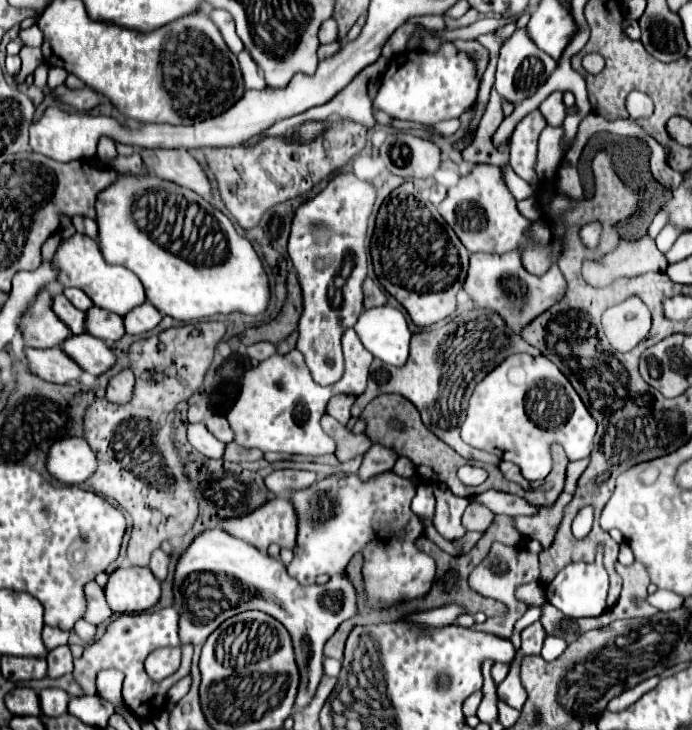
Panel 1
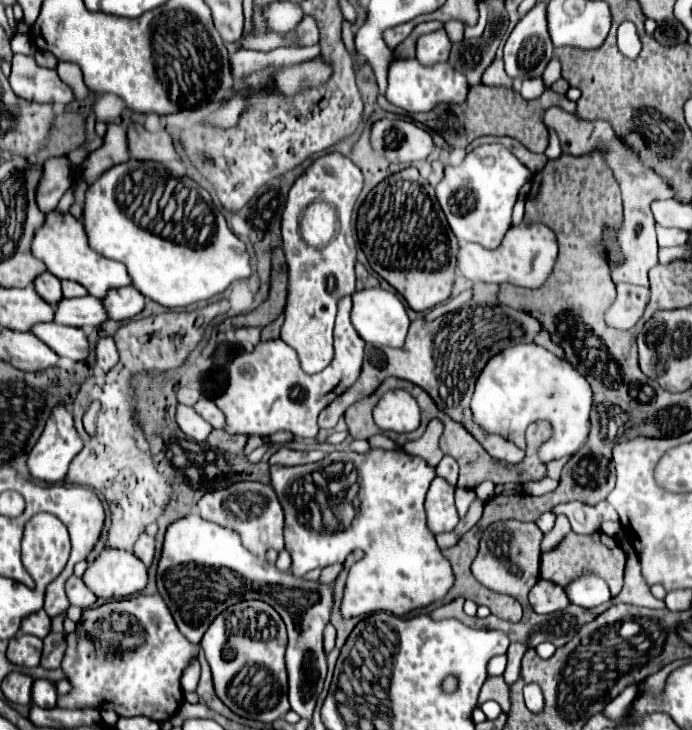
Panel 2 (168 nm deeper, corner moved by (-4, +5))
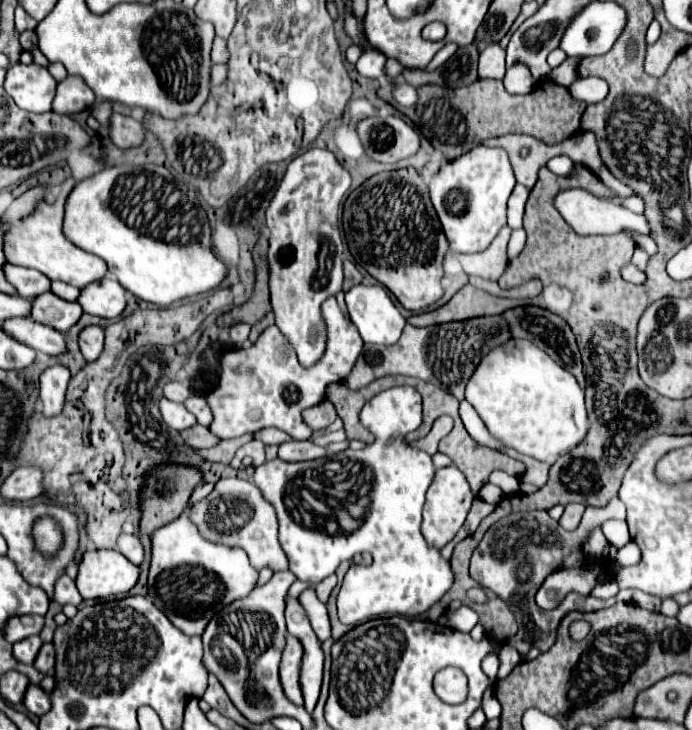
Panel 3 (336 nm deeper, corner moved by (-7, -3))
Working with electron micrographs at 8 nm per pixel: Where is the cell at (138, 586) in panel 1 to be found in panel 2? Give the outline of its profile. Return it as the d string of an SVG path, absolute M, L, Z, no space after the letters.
M106 548L94 564L88 566L84 582L98 598L122 600L146 588L148 568L134 552Z

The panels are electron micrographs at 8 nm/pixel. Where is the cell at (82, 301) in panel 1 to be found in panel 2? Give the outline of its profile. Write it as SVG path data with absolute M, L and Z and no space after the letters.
M70 280L62 282L62 290L64 290L64 298L80 298L80 296L88 294L82 284L76 284L76 282L70 282Z

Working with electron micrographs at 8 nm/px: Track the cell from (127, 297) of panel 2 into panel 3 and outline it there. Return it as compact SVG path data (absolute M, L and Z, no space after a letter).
M101 278L99 282L91 282L81 288L77 302L87 314L101 318L117 318L125 310L127 298L119 282L111 278Z

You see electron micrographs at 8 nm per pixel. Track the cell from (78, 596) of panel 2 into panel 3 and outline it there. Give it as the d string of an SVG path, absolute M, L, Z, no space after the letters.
M61 576L61 578L55 582L53 600L59 602L59 604L73 604L73 606L79 606L79 604L83 602L81 594L77 592L75 582L73 582L69 576Z

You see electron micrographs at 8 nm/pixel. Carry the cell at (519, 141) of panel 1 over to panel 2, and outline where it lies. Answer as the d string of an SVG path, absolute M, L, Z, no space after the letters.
M552 58L552 62L546 66L546 70L542 74L542 82L546 88L550 88L558 78L560 78L560 62L556 58Z

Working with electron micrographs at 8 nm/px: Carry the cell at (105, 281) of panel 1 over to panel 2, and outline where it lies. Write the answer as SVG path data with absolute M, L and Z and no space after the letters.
M48 212L48 222L36 232L36 238L32 240L32 252L36 252L36 258L40 258L46 264L48 272L52 272L56 278L74 280L82 284L90 296L96 296L100 300L104 300L110 290L132 286L132 278L128 276L126 266L94 252L88 244L82 222L78 222L72 214L60 216L58 212Z

